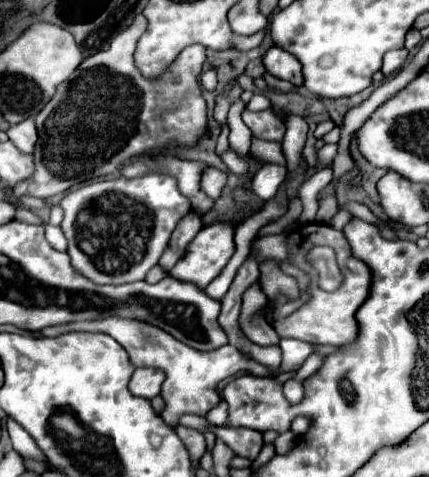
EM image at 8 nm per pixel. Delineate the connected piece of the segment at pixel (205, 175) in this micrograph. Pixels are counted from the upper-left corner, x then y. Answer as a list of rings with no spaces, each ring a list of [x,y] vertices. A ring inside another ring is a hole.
[[[208,167],[202,173],[200,185],[201,189],[203,189],[209,197],[217,199],[217,197],[221,195],[221,189],[223,189],[225,181],[227,181],[227,175],[225,175],[224,172],[214,167]]]

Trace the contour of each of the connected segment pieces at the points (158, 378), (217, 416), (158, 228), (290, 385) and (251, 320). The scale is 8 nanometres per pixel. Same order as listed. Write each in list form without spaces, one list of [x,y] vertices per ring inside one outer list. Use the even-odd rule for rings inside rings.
[[[137,369],[129,381],[129,391],[137,397],[153,399],[155,395],[159,395],[163,381],[165,373],[159,369]]]
[[[221,399],[221,402],[213,408],[206,416],[208,422],[215,426],[225,426],[228,421],[227,414],[228,404],[224,399]]]
[[[151,173],[137,179],[119,177],[119,179],[99,181],[99,183],[81,187],[77,191],[67,193],[61,199],[61,207],[65,211],[61,229],[69,241],[67,253],[71,257],[71,265],[95,283],[121,285],[121,283],[145,279],[147,271],[163,255],[177,221],[191,209],[191,203],[187,197],[179,193],[177,181],[173,177]]]
[[[289,379],[285,385],[283,385],[283,395],[285,399],[295,405],[303,399],[303,383],[301,381],[295,381],[295,379]]]
[[[259,283],[251,285],[243,293],[243,309],[239,315],[239,325],[251,343],[261,347],[279,345],[279,335],[267,321],[265,307],[267,307],[267,295],[261,291]]]

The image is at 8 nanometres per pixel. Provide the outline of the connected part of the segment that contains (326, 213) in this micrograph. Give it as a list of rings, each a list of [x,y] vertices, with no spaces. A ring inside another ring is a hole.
[[[335,191],[323,199],[319,199],[319,211],[317,211],[317,221],[319,223],[329,223],[331,217],[337,213],[339,203],[337,203],[337,195]]]

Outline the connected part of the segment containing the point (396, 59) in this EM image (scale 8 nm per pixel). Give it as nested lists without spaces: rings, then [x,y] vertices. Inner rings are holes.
[[[397,49],[397,51],[389,51],[389,53],[385,53],[381,71],[383,71],[383,73],[389,77],[391,73],[399,71],[399,69],[405,65],[407,57],[409,57],[409,51],[407,51],[407,49]]]

